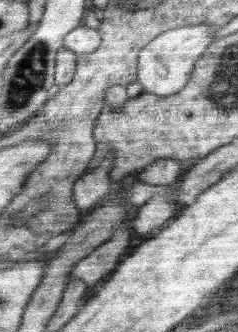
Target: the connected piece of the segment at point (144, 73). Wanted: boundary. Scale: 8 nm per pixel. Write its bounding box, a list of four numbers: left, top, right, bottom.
[136,23,219,99]

